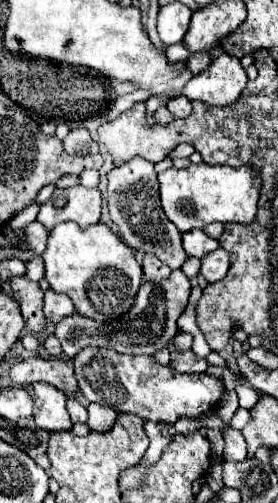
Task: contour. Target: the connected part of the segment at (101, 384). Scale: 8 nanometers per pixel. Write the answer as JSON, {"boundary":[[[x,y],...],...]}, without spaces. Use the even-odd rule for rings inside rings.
{"boundary":[[[84,349],[82,353],[78,353],[78,357],[72,359],[74,363],[74,373],[78,379],[78,387],[82,391],[82,395],[88,401],[94,401],[98,405],[110,407],[116,413],[134,413],[146,421],[162,421],[162,423],[170,423],[174,425],[178,419],[182,417],[190,417],[190,419],[198,419],[200,415],[212,411],[218,401],[220,395],[224,391],[224,383],[208,373],[198,373],[198,375],[190,375],[190,373],[178,373],[174,369],[170,369],[168,365],[158,365],[152,357],[130,357],[124,353],[114,353],[114,349]]]}

